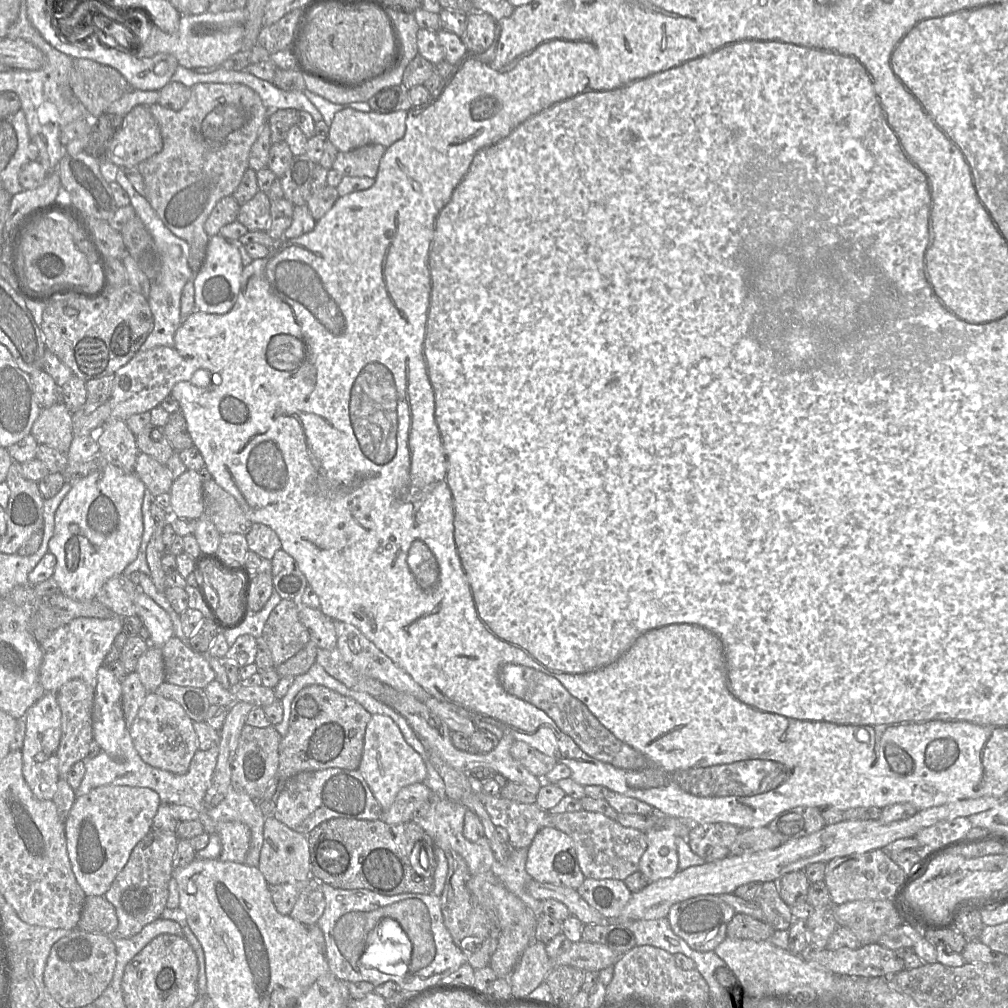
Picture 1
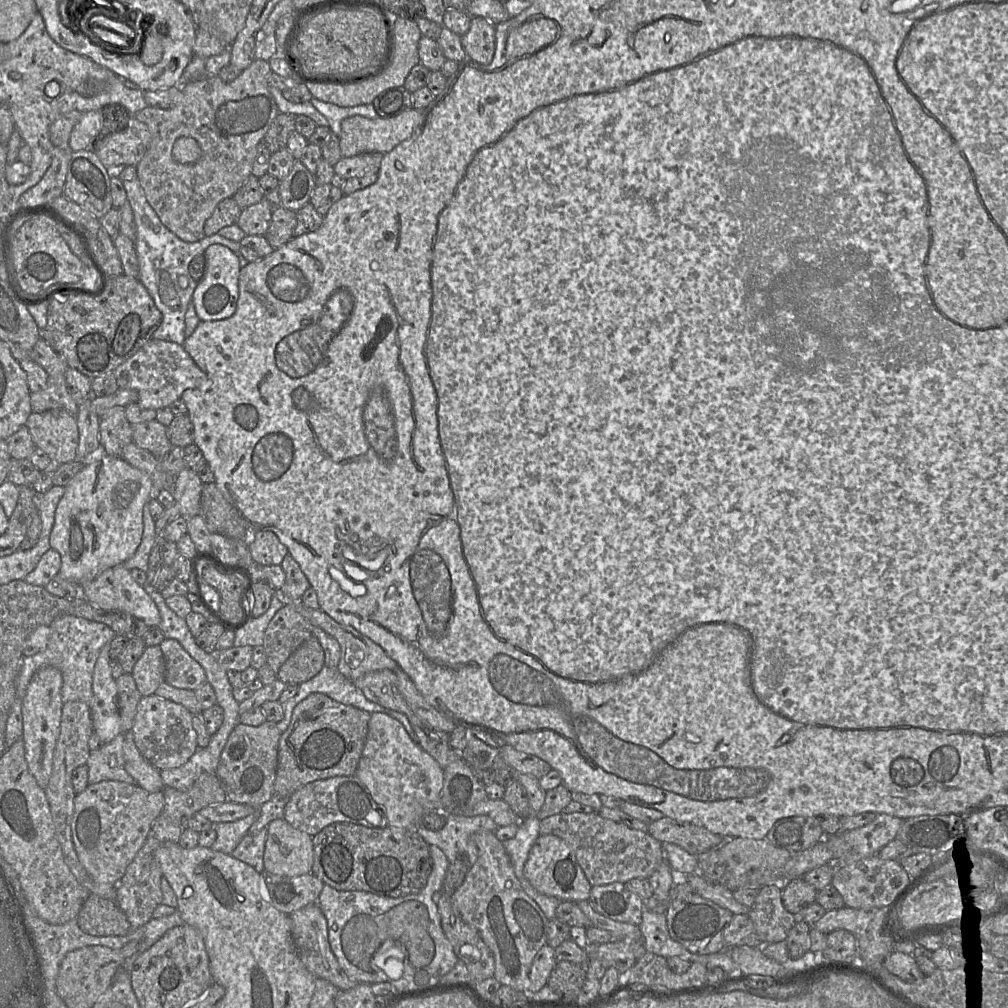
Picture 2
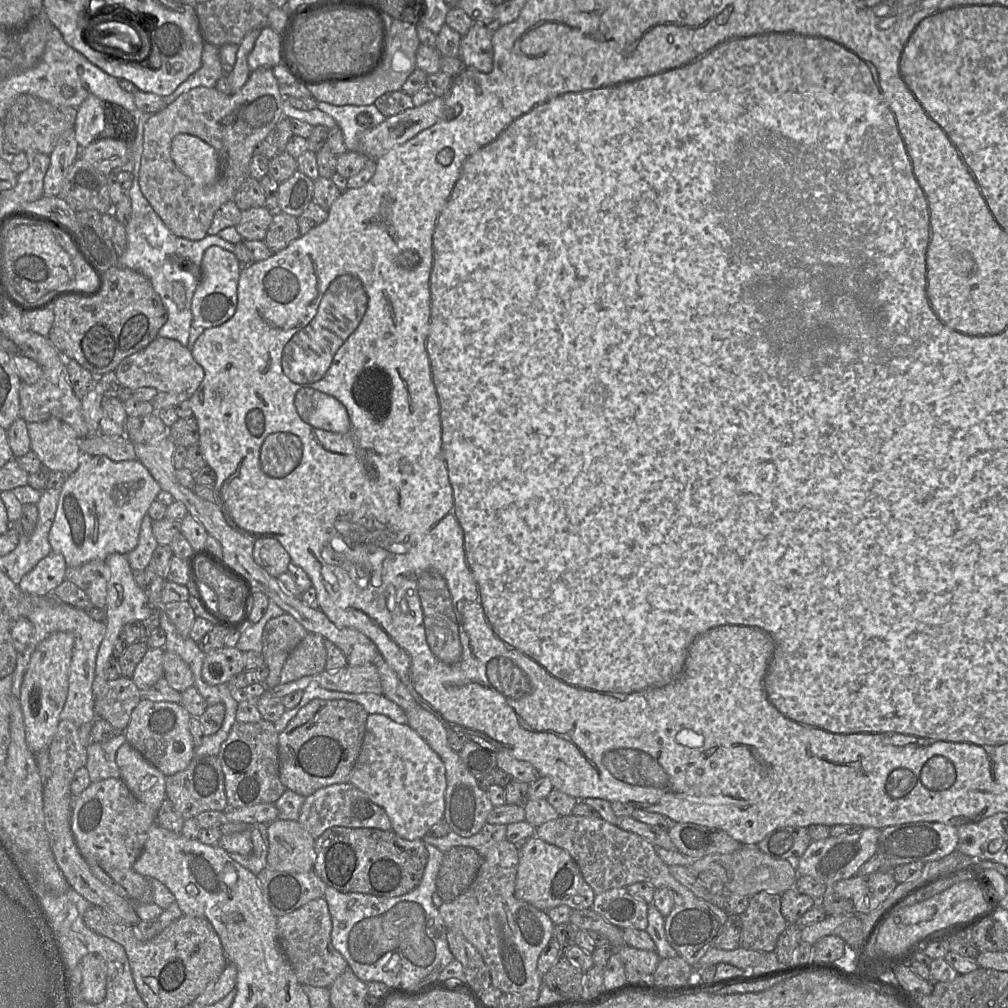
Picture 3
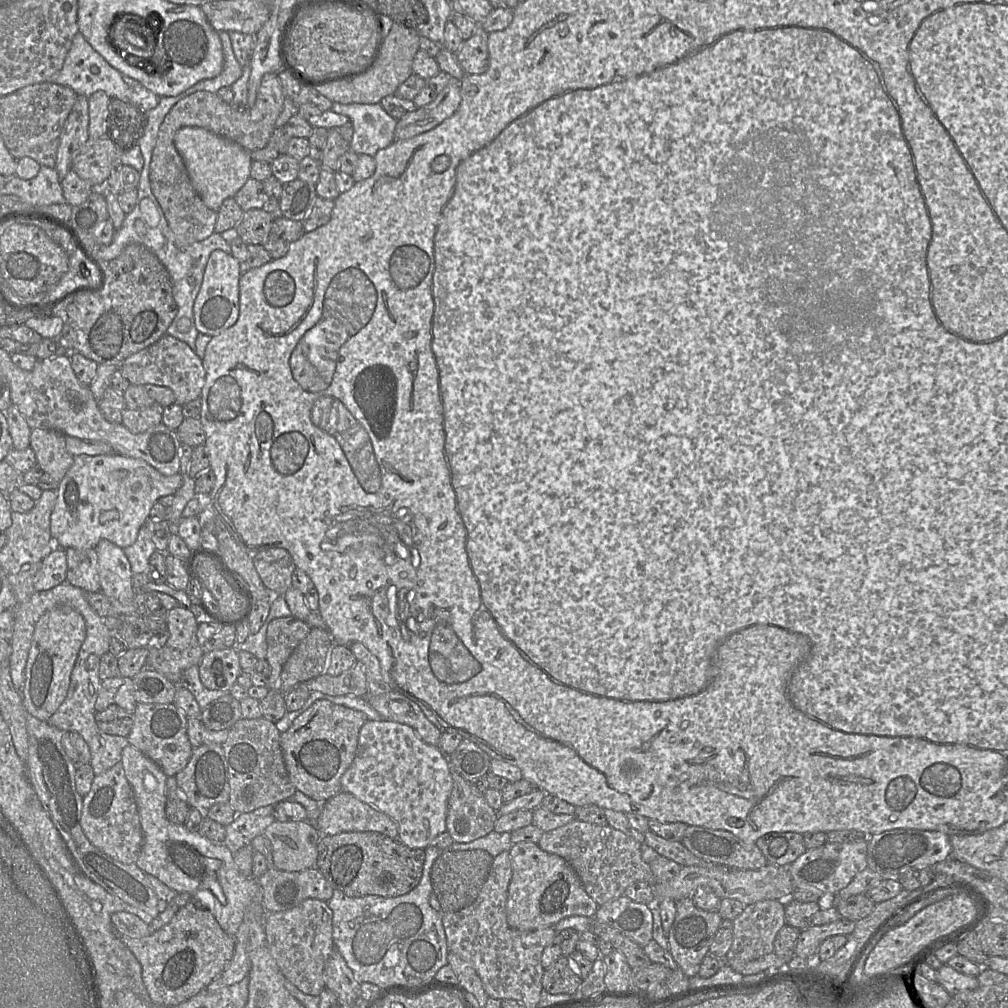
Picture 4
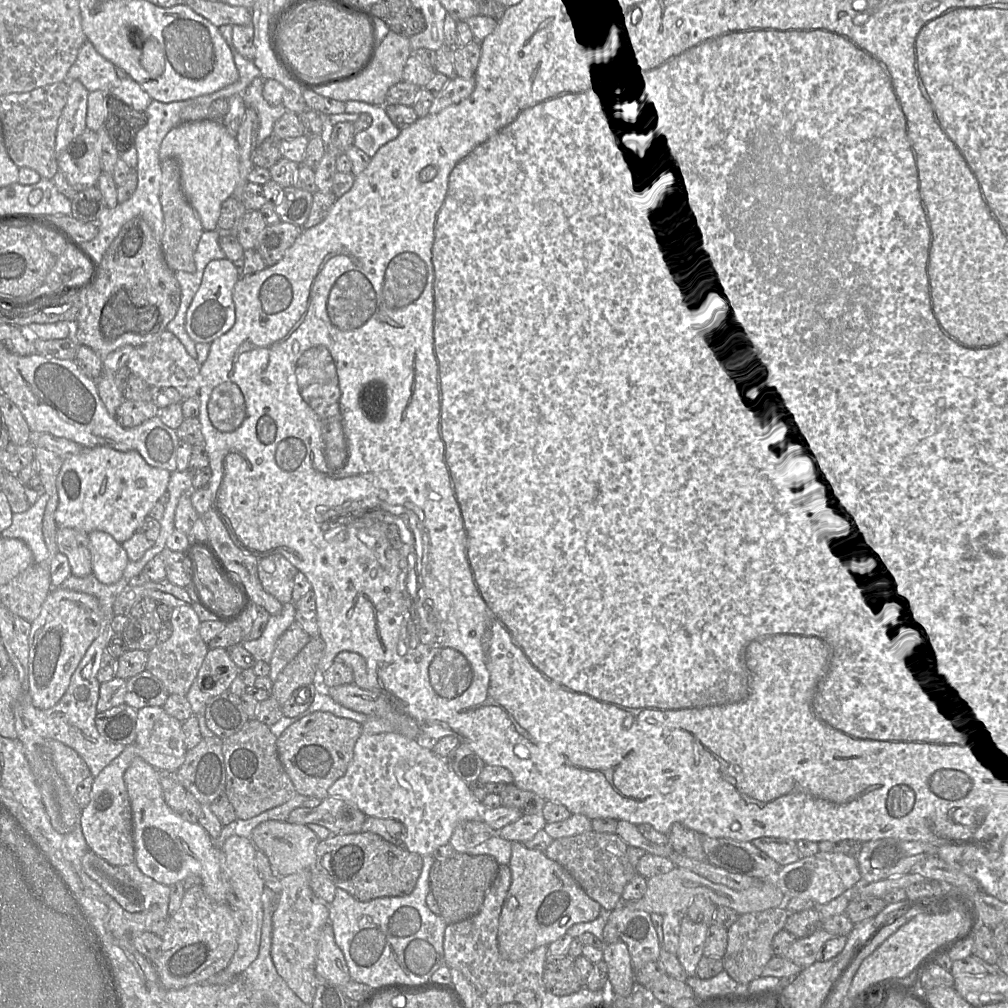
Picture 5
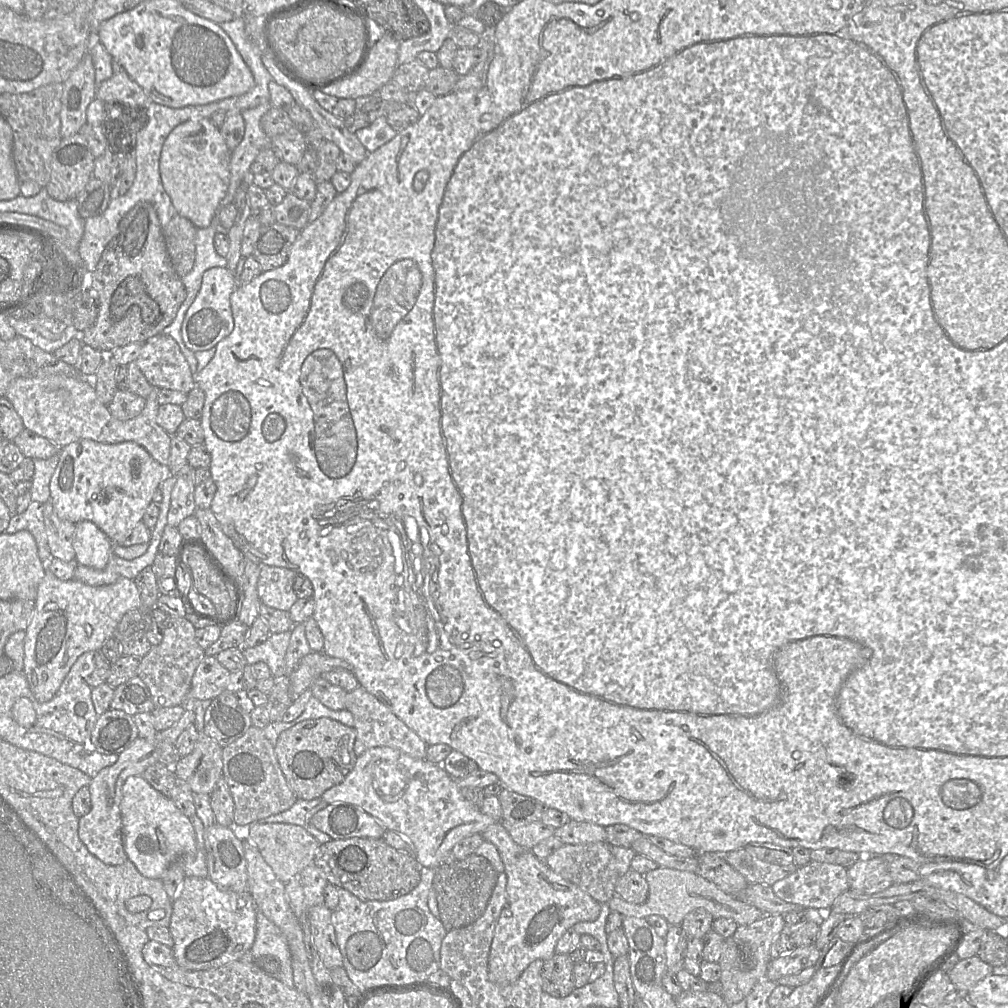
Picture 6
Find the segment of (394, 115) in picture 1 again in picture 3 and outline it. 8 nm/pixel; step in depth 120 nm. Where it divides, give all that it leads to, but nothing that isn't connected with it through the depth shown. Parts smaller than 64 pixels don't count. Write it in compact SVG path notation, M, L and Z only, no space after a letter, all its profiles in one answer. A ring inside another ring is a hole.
M436 97L434 100L425 103L418 107L405 110L395 116L386 118L385 121L378 126L366 130L358 139L358 153L361 153L368 158L377 159L394 147L406 143L414 138L421 131L428 129L440 120L452 120L461 112L461 107L456 107L456 110L450 111L446 108L444 98Z

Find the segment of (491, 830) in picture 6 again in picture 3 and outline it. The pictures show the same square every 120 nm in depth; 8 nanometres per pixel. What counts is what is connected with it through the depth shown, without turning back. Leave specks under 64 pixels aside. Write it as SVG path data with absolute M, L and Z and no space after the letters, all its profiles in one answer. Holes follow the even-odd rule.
M532 836L518 846L519 864L515 882L517 899L543 912L559 905L567 905L578 910L591 908L596 894L584 880L579 866L566 850L537 836Z

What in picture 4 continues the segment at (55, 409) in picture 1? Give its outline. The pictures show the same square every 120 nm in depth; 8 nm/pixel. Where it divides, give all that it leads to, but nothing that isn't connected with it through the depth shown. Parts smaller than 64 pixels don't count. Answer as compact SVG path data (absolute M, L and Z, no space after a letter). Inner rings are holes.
M32 429L30 448L44 473L60 482L73 464L74 456L66 448L66 435L52 429Z

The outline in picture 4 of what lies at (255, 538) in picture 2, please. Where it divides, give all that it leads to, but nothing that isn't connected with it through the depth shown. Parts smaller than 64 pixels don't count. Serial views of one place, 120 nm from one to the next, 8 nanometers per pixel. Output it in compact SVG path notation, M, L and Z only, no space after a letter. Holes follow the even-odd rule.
M279 547L265 548L252 554L253 563L264 586L274 596L283 596L292 587L296 565L290 553Z

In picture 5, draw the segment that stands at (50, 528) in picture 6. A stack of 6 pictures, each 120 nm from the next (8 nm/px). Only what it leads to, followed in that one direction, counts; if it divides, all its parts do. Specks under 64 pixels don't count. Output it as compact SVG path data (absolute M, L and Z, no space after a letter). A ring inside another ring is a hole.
M58 528L56 543L58 551L68 559L71 575L85 577L92 574L92 557L87 533L72 528Z

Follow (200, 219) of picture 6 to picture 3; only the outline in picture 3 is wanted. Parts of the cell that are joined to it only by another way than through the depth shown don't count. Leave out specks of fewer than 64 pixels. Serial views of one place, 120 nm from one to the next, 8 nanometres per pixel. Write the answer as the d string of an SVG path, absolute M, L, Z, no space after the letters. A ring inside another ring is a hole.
M178 134L172 140L171 156L178 169L200 186L213 185L219 178L219 159L215 149L190 134Z

